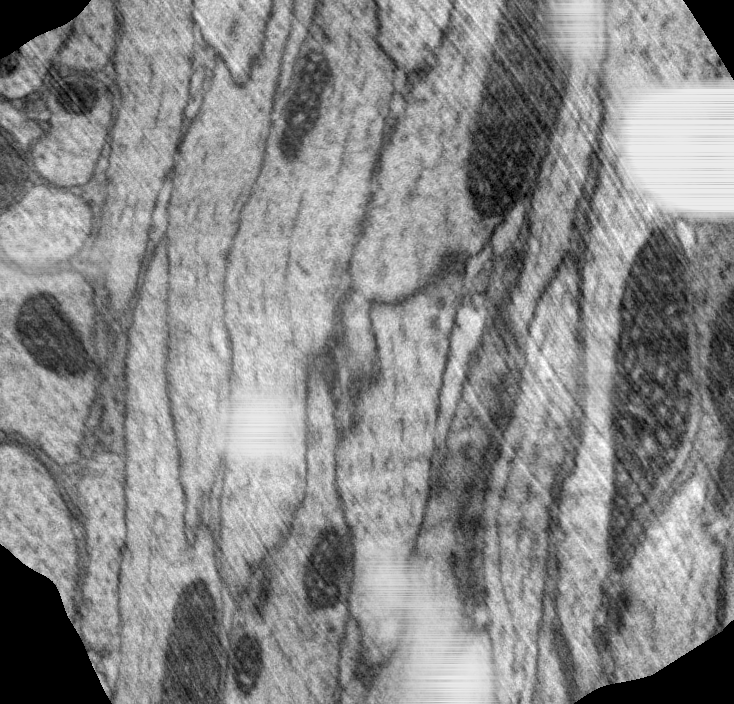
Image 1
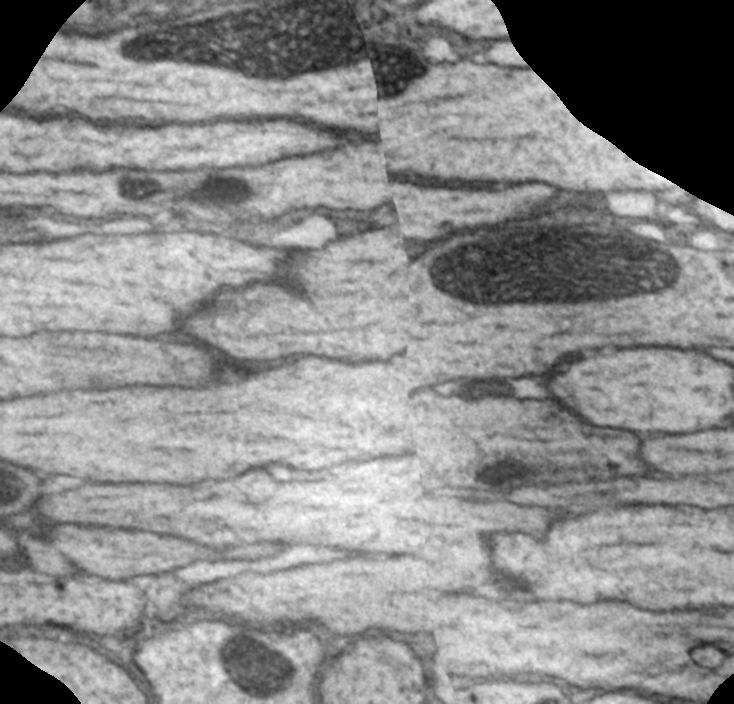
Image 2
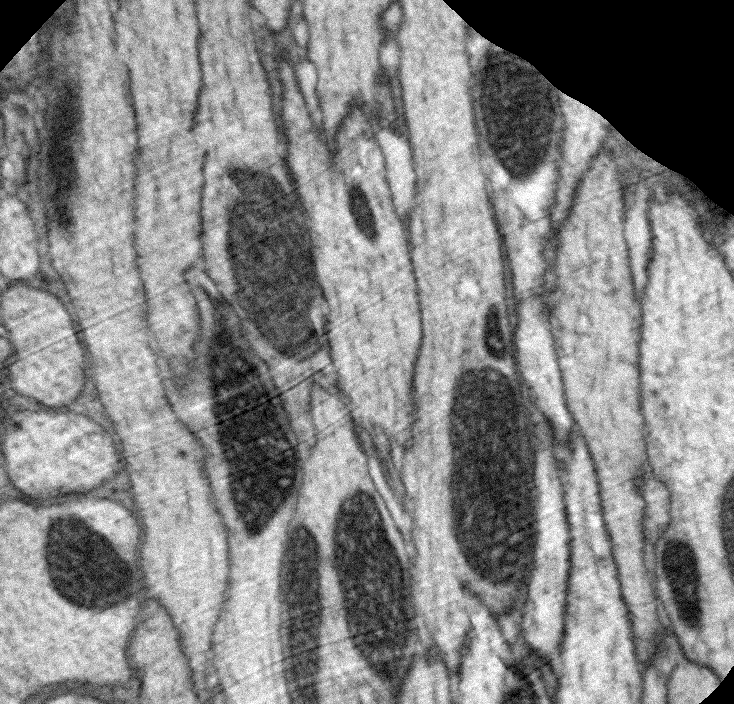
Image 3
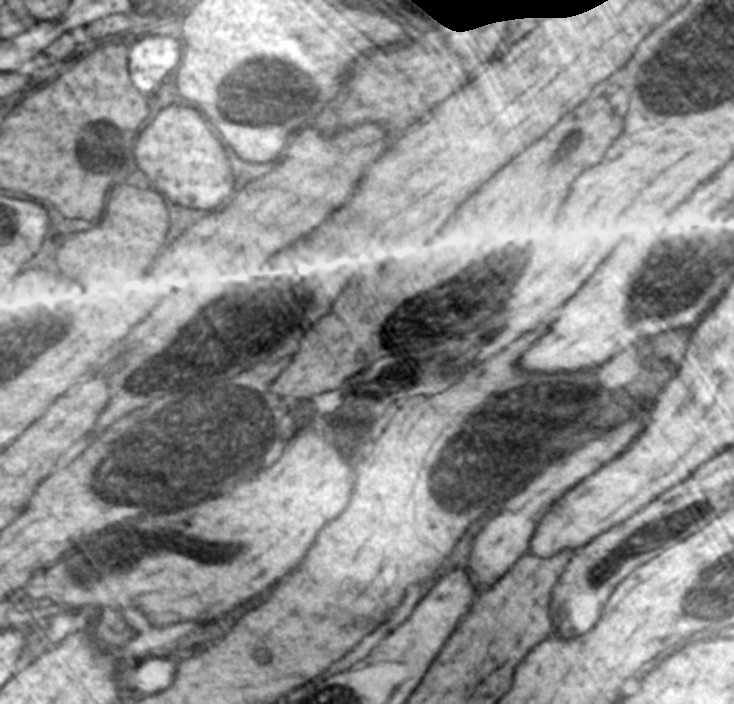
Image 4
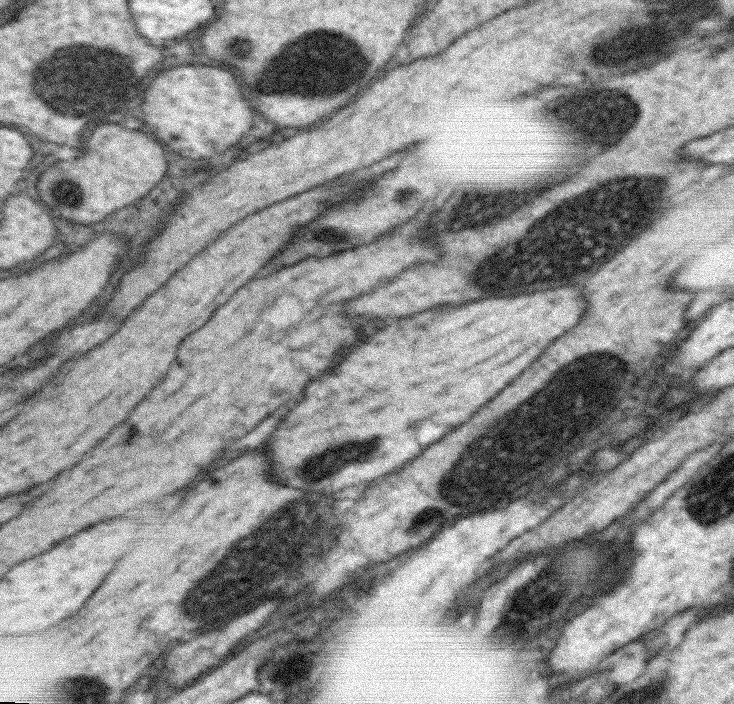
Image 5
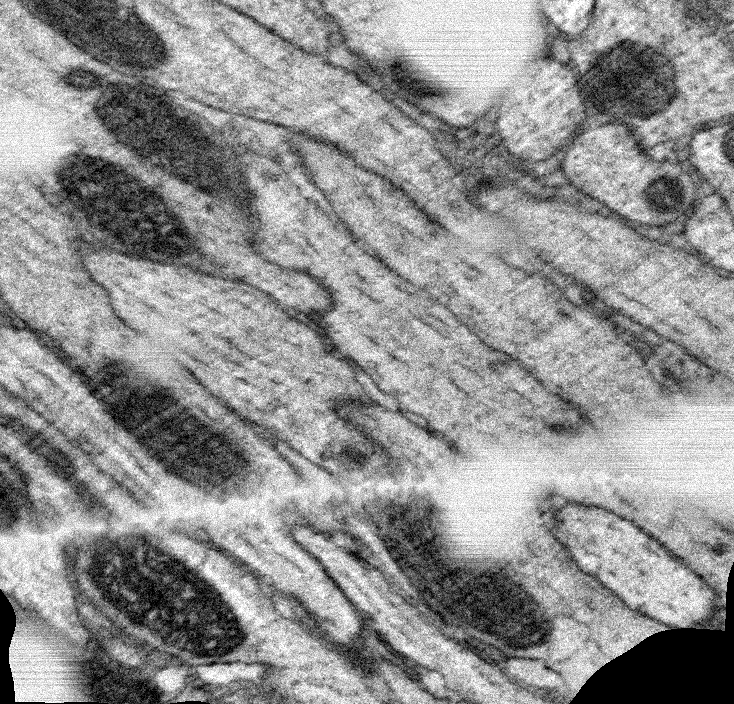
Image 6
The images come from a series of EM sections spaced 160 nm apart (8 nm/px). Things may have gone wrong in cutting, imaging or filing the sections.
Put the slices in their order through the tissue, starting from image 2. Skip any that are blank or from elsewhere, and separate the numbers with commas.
2, 1, 6, 5, 3, 4

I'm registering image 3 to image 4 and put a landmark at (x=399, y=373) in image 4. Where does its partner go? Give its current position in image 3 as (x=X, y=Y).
(x=388, y=487)

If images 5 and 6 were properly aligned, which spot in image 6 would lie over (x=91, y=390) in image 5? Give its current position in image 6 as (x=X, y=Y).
(x=612, y=384)

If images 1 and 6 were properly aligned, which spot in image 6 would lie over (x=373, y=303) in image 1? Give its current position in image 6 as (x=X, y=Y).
(x=317, y=373)

